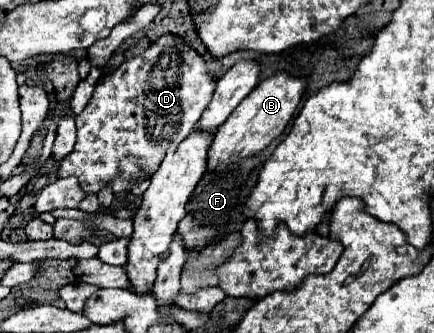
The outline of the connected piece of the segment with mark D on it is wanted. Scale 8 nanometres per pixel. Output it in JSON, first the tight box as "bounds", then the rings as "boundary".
{"bounds":[58,34,216,198],"boundary":[[[164,34],[140,56],[126,60],[112,74],[106,74],[94,90],[86,108],[76,116],[78,138],[74,150],[60,162],[58,176],[76,176],[86,194],[98,192],[106,182],[114,184],[114,194],[122,198],[130,190],[130,182],[152,174],[162,162],[166,150],[176,148],[200,120],[216,88],[216,80],[208,70],[208,62],[190,44],[176,34]]]}

